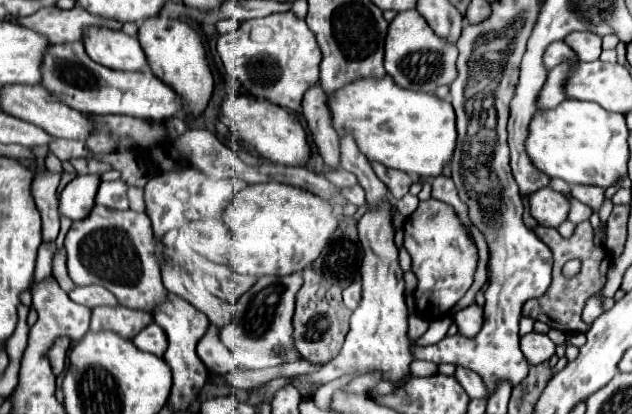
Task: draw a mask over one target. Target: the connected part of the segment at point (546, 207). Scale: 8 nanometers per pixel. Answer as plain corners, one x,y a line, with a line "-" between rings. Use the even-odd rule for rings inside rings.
550,187
540,189
530,197
530,215
544,227
558,227
566,219
568,207
568,199

